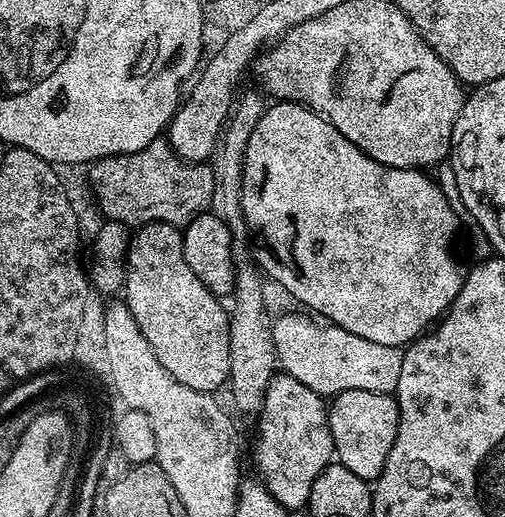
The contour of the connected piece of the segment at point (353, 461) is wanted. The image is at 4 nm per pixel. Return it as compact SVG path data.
M343 391L330 403L327 423L333 436L338 465L349 468L349 472L361 476L369 484L374 483L385 468L393 440L397 440L398 401L391 394L381 392Z

